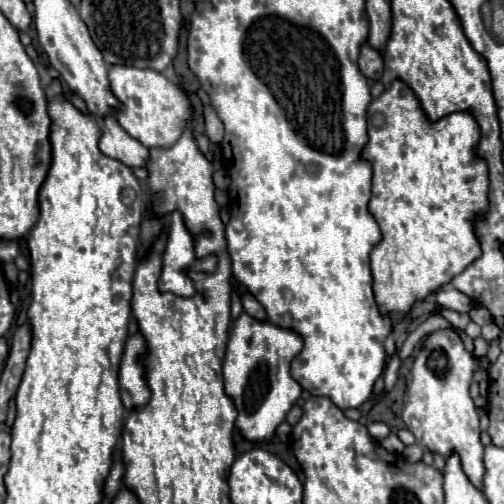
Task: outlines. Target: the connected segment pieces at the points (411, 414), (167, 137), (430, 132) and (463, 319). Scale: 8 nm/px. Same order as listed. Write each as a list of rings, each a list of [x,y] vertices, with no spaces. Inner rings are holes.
[[[454,329],[446,331],[432,331],[426,341],[416,347],[412,355],[412,379],[406,387],[406,401],[402,409],[402,419],[406,425],[416,423],[412,427],[414,437],[430,451],[440,455],[448,455],[452,449],[460,455],[462,469],[468,479],[482,489],[482,443],[480,443],[480,425],[478,425],[478,411],[474,401],[468,393],[476,363],[472,355],[466,351],[462,337]]]
[[[110,65],[110,91],[122,105],[114,111],[120,127],[126,129],[142,145],[150,147],[170,147],[176,143],[180,133],[188,127],[192,117],[192,105],[182,89],[170,83],[162,73],[152,69],[138,69],[130,65]]]
[[[394,81],[370,107],[370,115],[382,113],[384,125],[368,125],[368,145],[364,157],[372,161],[372,197],[370,213],[380,225],[382,239],[370,253],[374,295],[382,311],[390,313],[392,319],[406,315],[416,301],[426,299],[434,289],[446,285],[454,275],[462,273],[482,251],[472,231],[472,217],[488,209],[488,183],[486,165],[474,153],[480,129],[470,113],[452,113],[436,123],[430,123],[418,105],[416,95],[402,83]]]
[[[441,308],[438,313],[450,322],[454,327],[464,330],[470,322],[470,317],[466,313],[458,313],[448,309]]]

